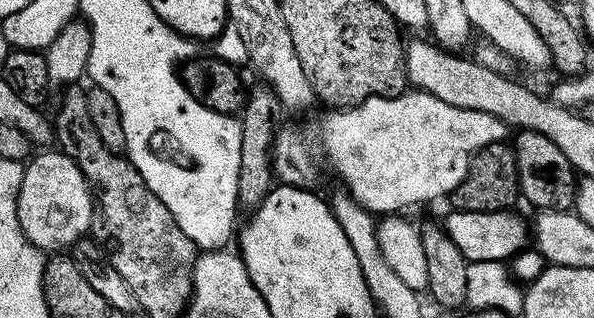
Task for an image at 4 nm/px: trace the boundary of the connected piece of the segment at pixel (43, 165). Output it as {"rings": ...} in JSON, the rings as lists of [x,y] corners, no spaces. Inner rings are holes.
{"rings":[[[61,150],[50,151],[41,151],[27,161],[16,199],[16,216],[33,246],[45,252],[56,252],[62,246],[72,245],[87,232],[91,222],[93,225],[96,209],[91,186],[76,162]]]}

